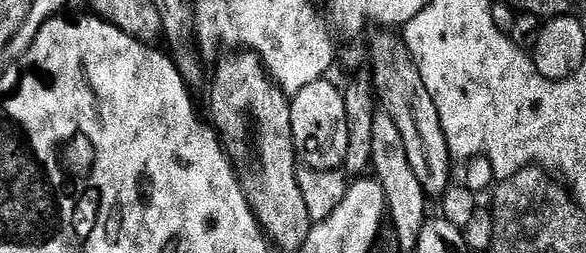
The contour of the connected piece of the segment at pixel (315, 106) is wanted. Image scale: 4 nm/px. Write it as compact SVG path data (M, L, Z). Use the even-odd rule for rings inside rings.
M322 80L305 87L291 102L291 127L295 141L296 159L306 169L338 171L344 165L346 152L349 151L349 129L346 123L346 102L344 91L334 86L330 80Z

